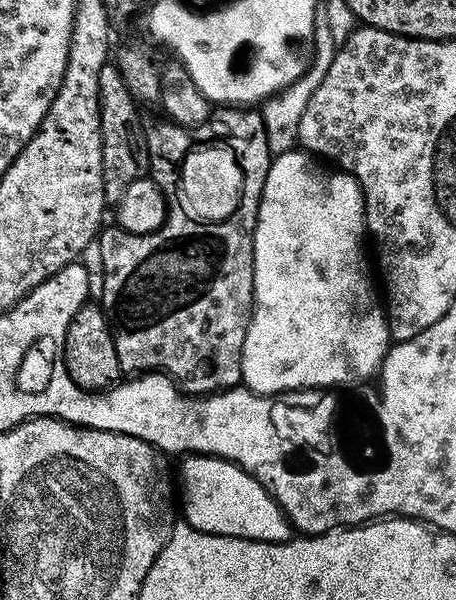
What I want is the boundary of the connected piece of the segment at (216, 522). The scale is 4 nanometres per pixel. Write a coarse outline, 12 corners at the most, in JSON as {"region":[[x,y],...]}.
{"region":[[187,455],[181,517],[226,538],[285,541],[279,504],[240,465]]}

